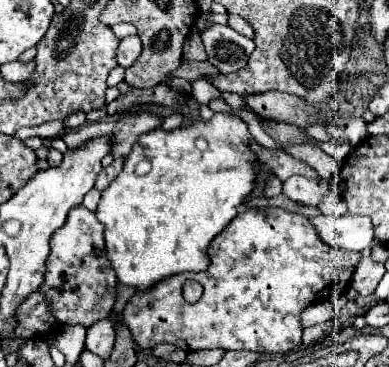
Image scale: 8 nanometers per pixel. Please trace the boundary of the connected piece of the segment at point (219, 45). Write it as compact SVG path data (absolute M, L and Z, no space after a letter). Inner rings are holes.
M211 24L201 32L207 60L221 72L231 74L247 64L255 44L251 38L237 34L227 24Z

